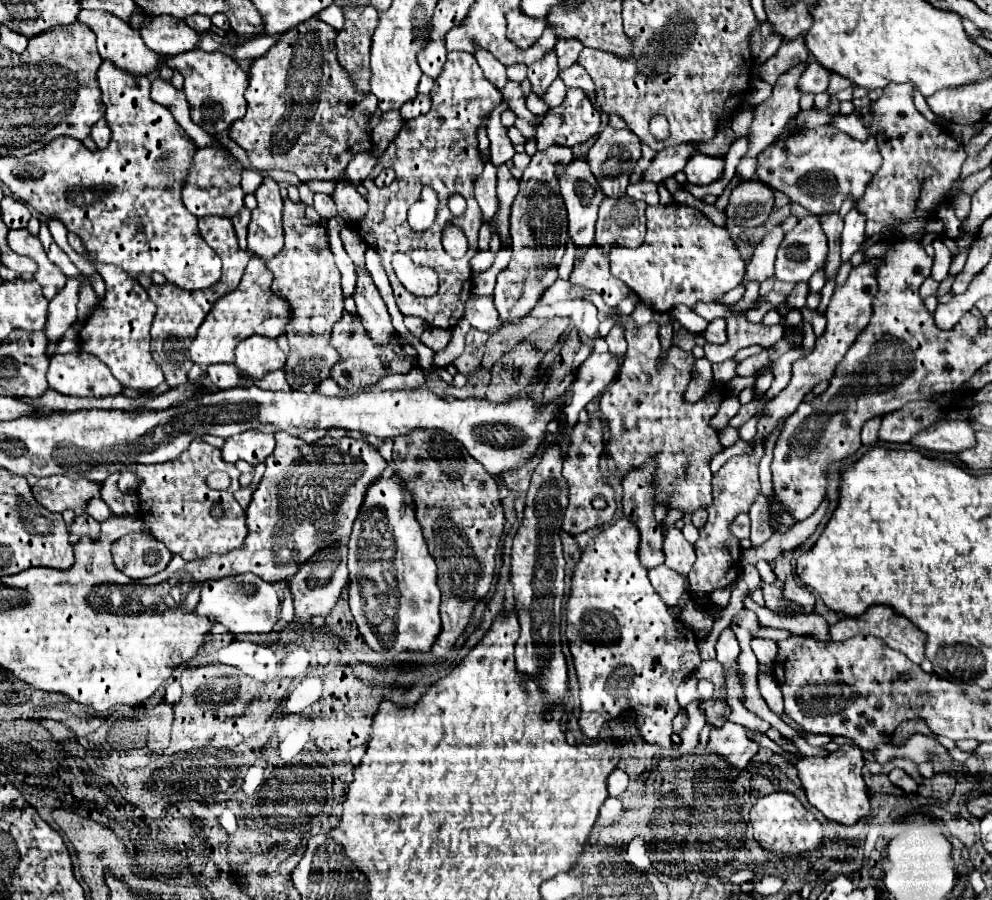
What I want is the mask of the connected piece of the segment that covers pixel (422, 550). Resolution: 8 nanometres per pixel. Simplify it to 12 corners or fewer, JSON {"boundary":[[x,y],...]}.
{"boundary":[[389,462],[349,536],[371,650],[429,652],[437,566]]}

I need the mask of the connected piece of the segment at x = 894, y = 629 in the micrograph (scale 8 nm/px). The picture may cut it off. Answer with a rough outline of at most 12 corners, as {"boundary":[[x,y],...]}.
{"boundary":[[871,606],[859,618],[841,618],[829,628],[835,642],[871,634],[925,660],[925,636],[889,606]]}

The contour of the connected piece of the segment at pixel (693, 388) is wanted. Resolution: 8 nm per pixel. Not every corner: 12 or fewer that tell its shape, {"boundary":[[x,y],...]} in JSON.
{"boundary":[[701,358],[693,366],[693,384],[685,390],[697,402],[713,384],[711,362]]}

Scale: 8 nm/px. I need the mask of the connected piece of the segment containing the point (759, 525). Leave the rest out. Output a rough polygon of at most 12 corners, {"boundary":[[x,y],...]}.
{"boundary":[[780,420],[765,446],[761,460],[761,492],[753,502],[752,547],[763,544],[771,534],[769,464],[775,442],[783,428]]}

